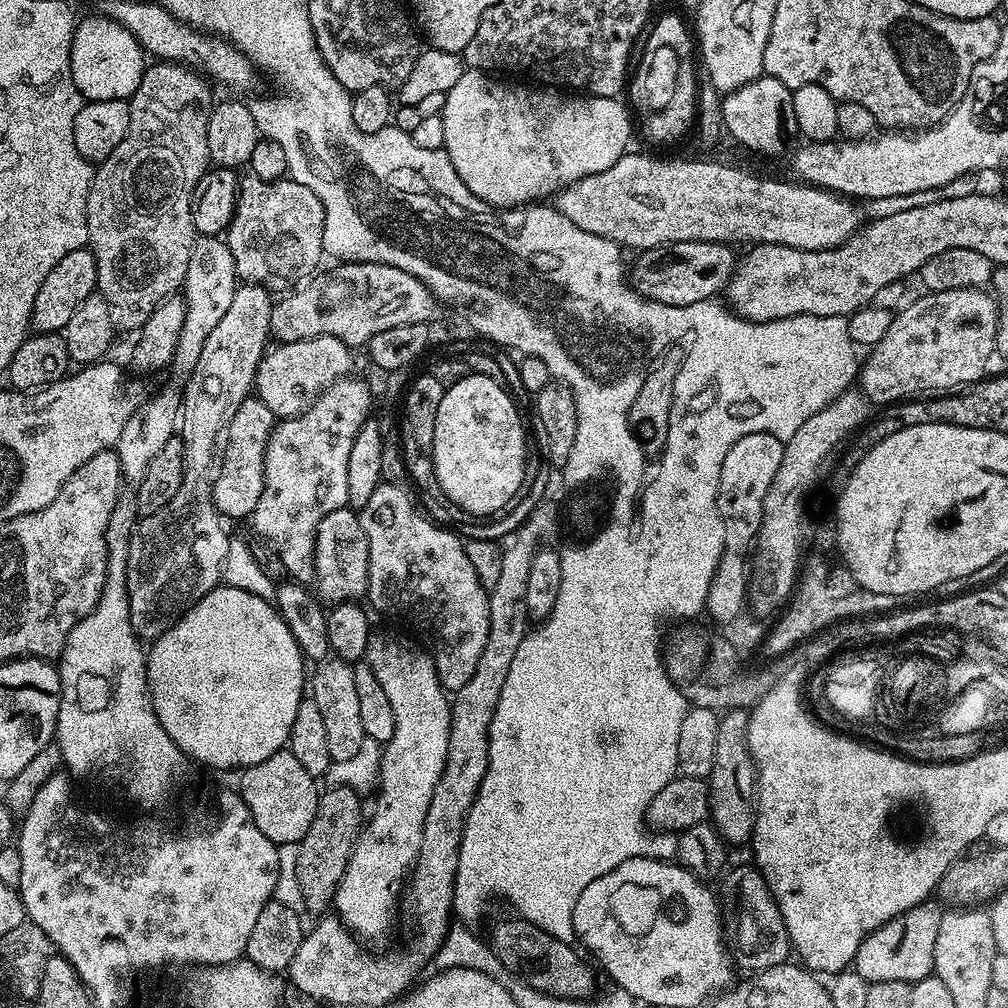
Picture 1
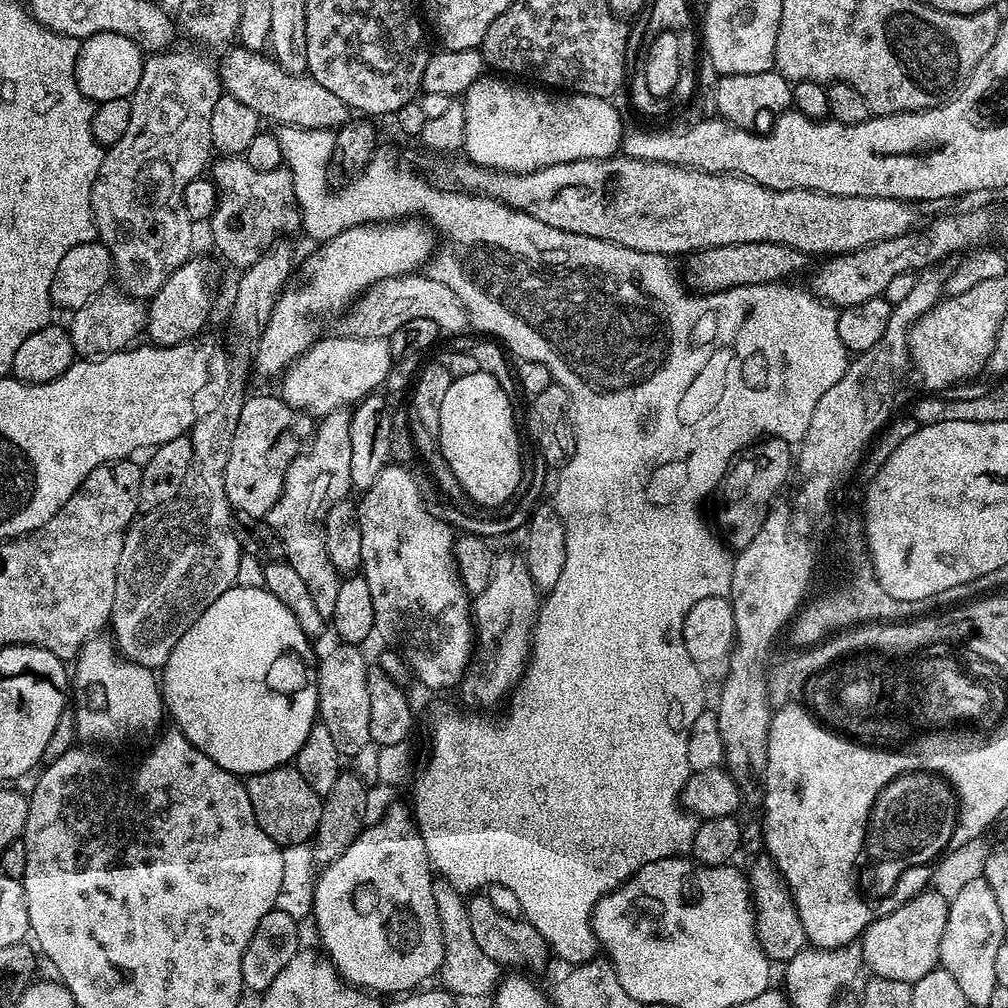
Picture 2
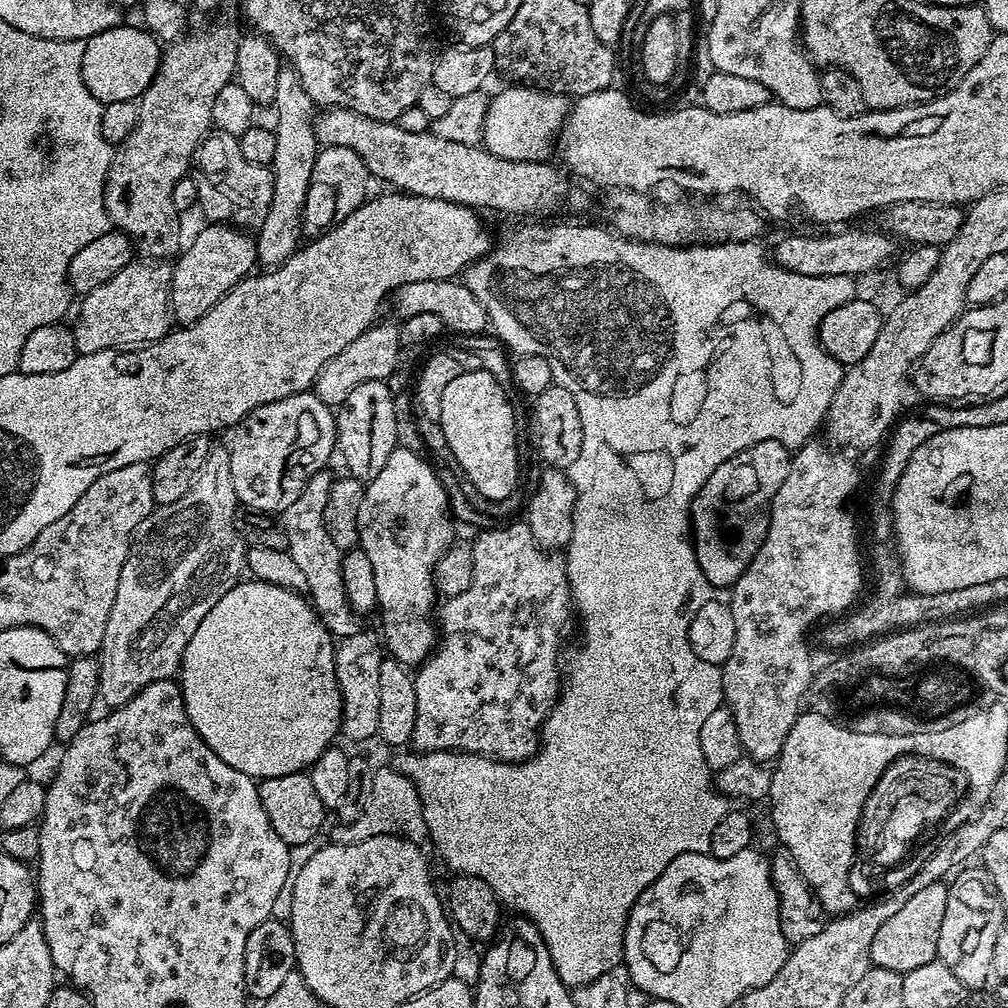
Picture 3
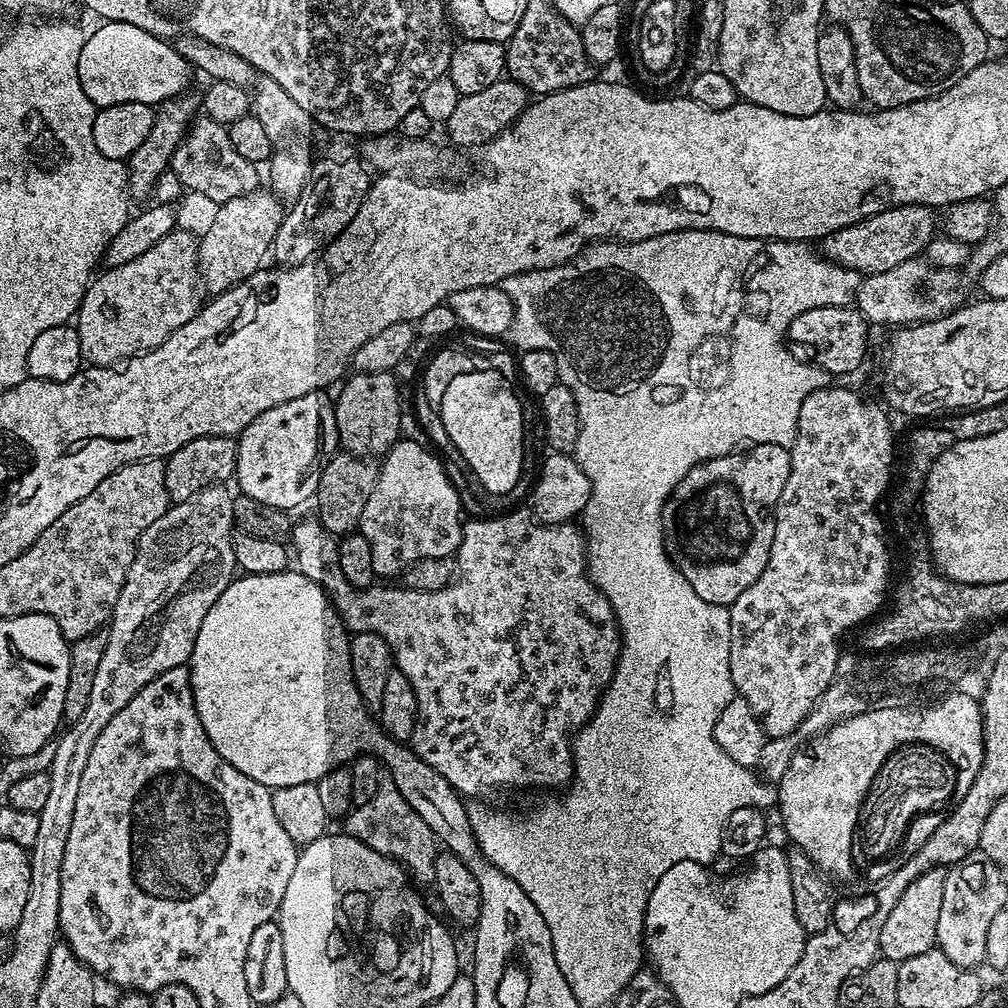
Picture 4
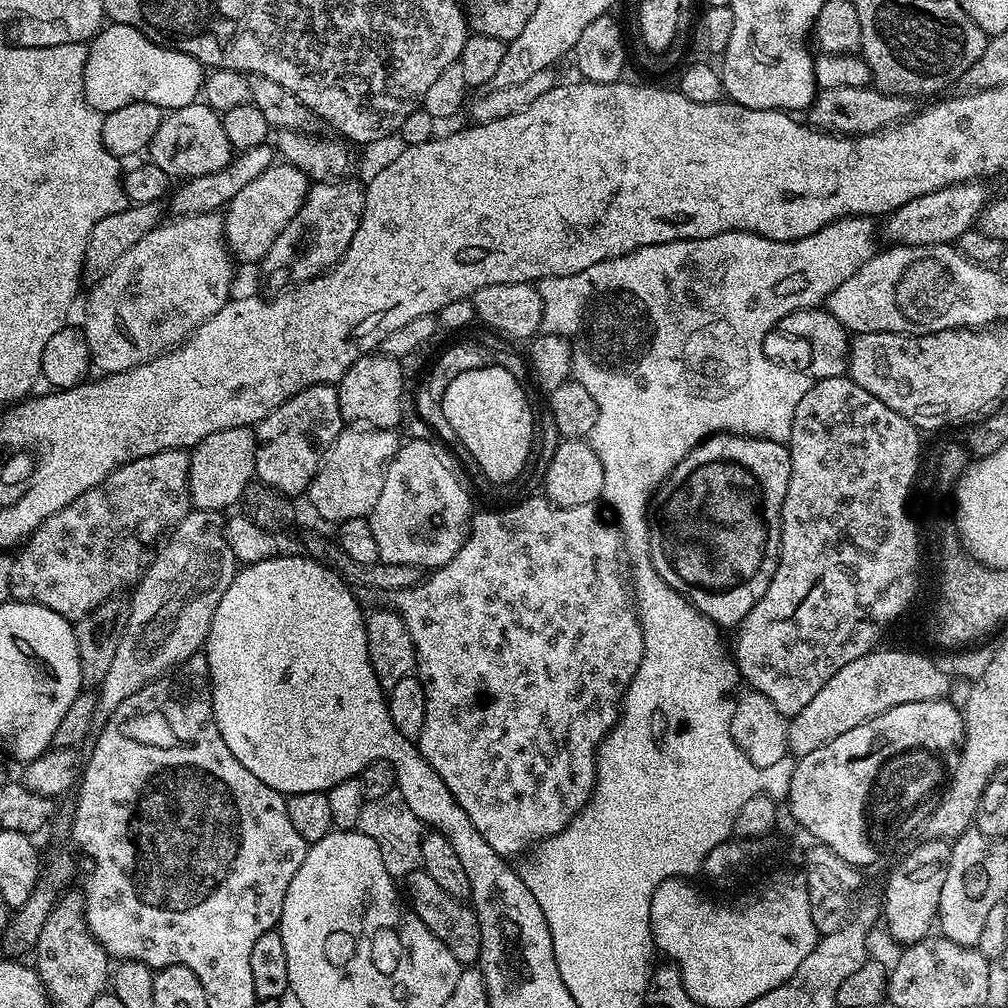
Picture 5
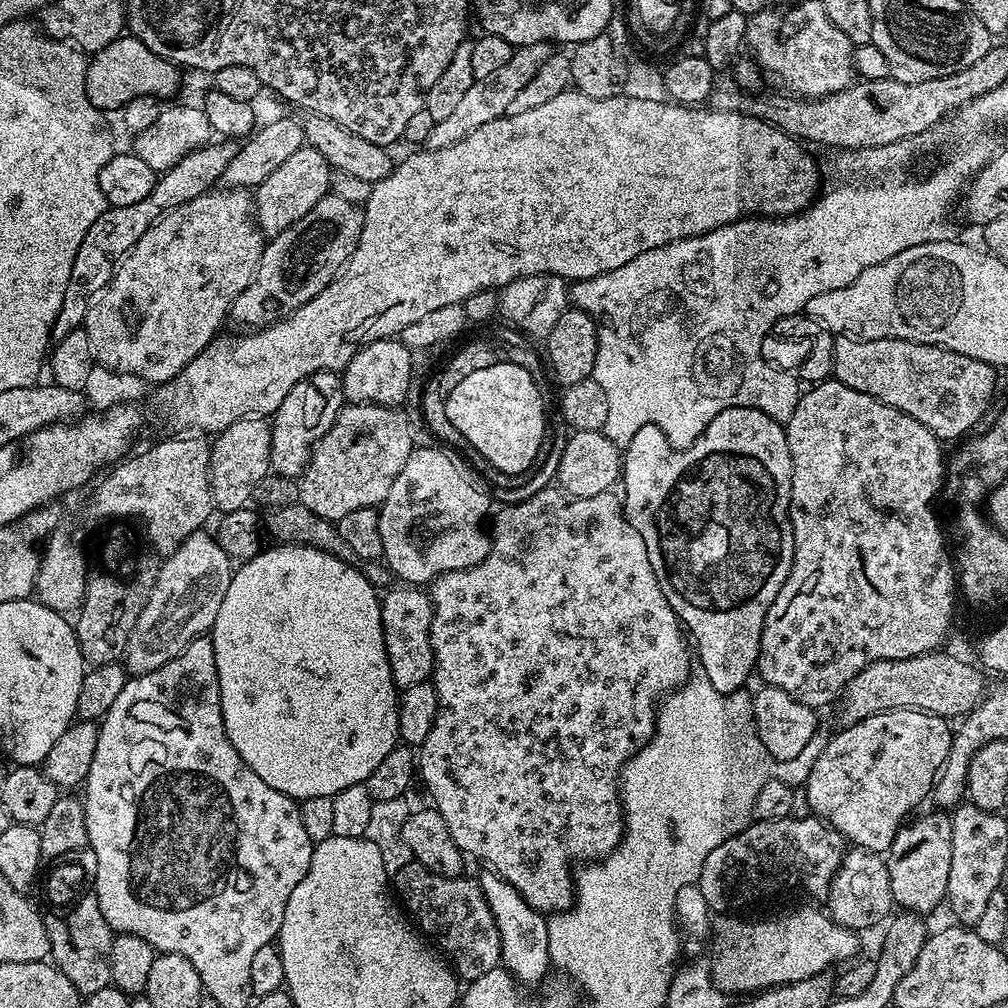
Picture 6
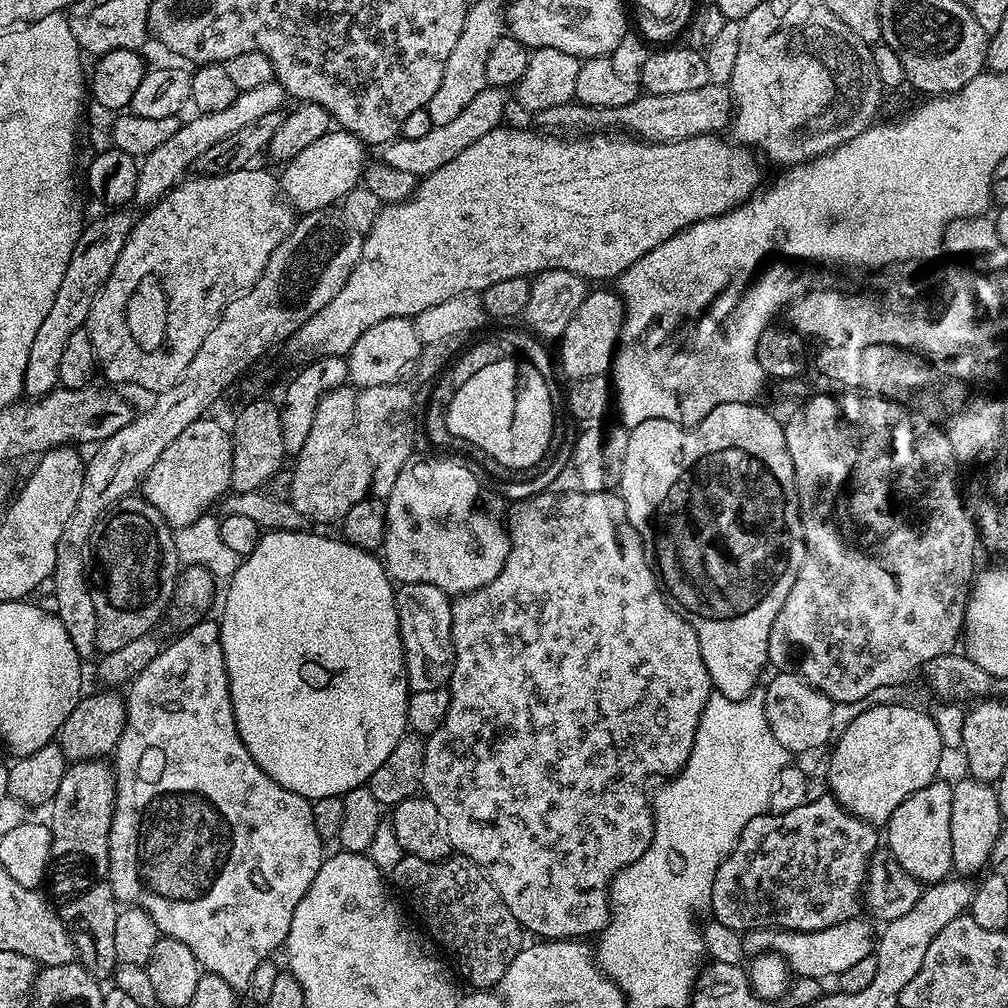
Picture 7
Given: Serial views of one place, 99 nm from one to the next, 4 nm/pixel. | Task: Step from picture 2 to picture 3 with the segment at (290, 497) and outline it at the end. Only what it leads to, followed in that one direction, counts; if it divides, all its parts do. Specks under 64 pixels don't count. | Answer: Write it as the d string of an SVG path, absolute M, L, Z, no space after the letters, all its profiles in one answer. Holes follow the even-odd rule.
M328 470L314 473L308 479L308 485L302 490L302 494L298 494L298 502L291 504L282 513L282 520L284 536L288 539L287 552L306 577L306 596L312 609L333 637L343 638L362 631L362 616L361 613L352 610L350 602L346 602L346 589L342 586L342 549L334 546L330 534L326 534L324 511L334 479L333 473L330 473Z

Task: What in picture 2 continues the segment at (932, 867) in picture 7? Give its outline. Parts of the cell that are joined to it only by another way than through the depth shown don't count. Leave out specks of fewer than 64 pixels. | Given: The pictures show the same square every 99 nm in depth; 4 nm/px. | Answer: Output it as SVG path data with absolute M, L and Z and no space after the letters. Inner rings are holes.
M933 890L920 892L898 910L878 918L868 925L858 943L864 955L864 968L872 976L898 978L898 982L913 984L922 974L930 974L940 963L942 934L946 930L948 899Z

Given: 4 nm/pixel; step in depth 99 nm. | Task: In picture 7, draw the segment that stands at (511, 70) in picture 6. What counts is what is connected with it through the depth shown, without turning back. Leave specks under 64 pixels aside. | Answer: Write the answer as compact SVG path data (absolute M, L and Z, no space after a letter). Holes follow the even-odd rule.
M485 87L480 91L458 114L453 121L446 126L433 125L429 133L421 138L398 138L392 141L384 149L382 156L383 163L391 166L392 169L404 170L406 173L414 173L418 178L422 178L436 169L440 169L446 162L453 161L466 147L472 146L482 135L488 134L490 130L499 127L504 114L504 96L501 89Z

